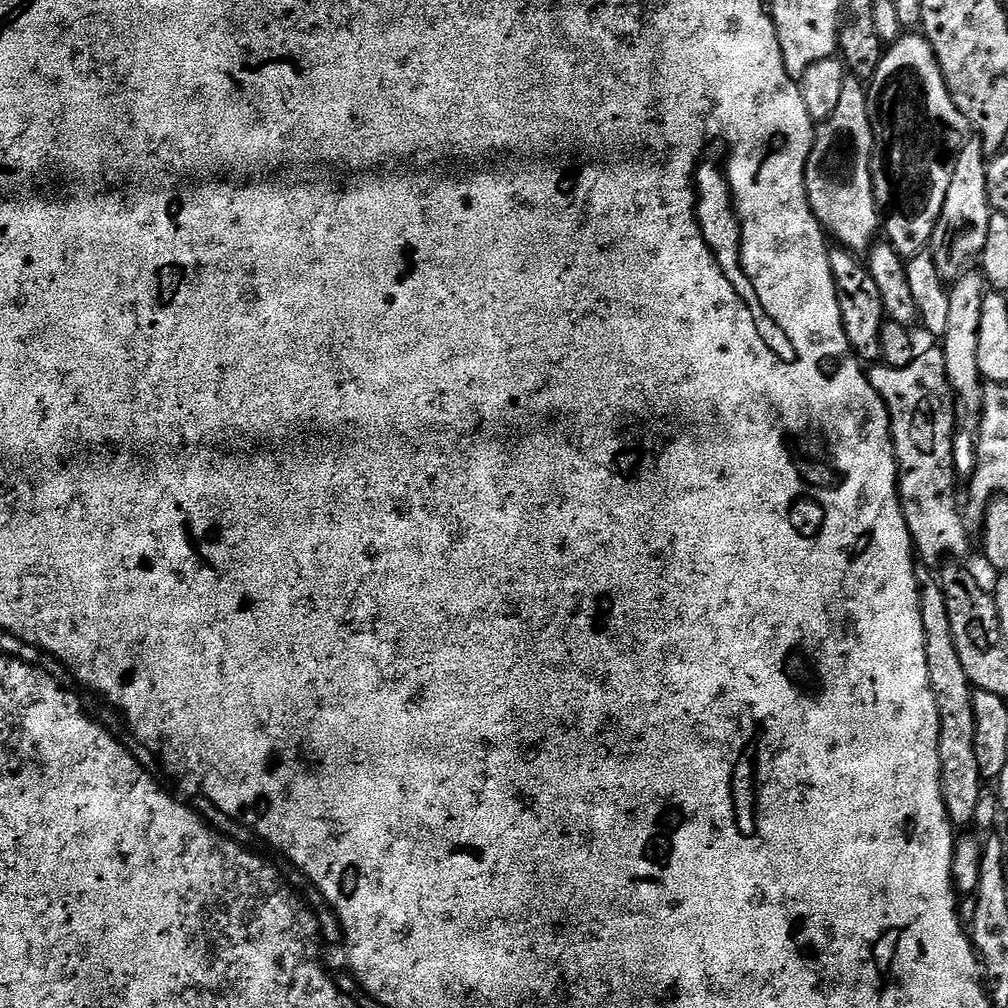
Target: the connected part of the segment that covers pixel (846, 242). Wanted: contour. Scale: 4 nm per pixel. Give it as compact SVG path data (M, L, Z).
M855 78L845 79L834 112L815 127L804 181L808 201L821 228L833 241L836 239L839 247L857 254L867 253L877 243L876 235L882 232L882 213L875 202L873 182L876 142L878 136L865 85Z

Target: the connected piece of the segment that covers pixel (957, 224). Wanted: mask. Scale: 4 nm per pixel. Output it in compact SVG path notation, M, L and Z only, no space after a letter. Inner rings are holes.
M972 134L965 144L963 141L950 190L946 193L946 200L933 230L930 253L936 260L938 274L945 282L955 282L961 274L969 271L986 246L986 234L990 230L990 218L994 209L986 190L988 165L984 151L986 145L979 135Z

